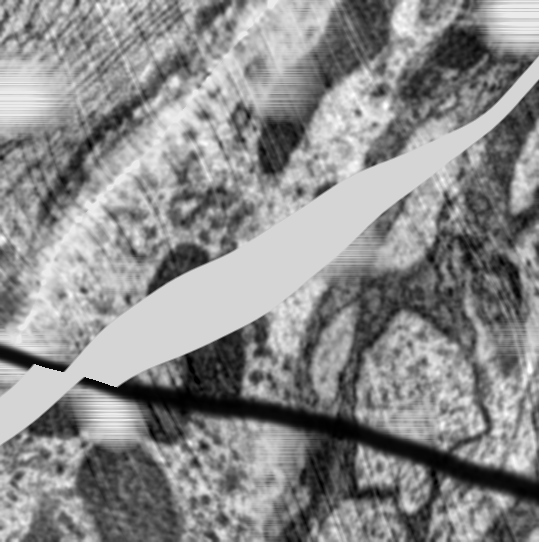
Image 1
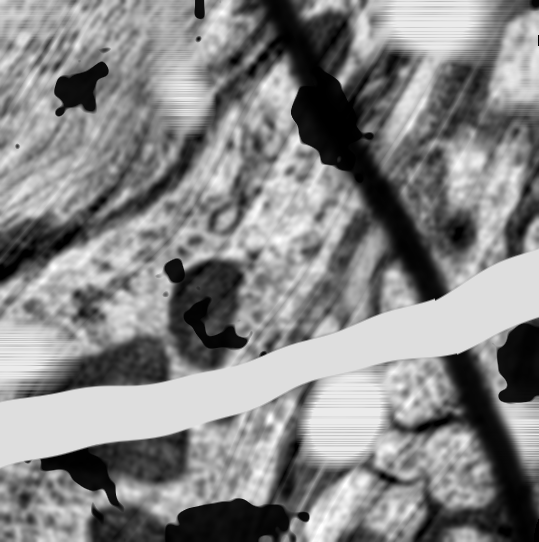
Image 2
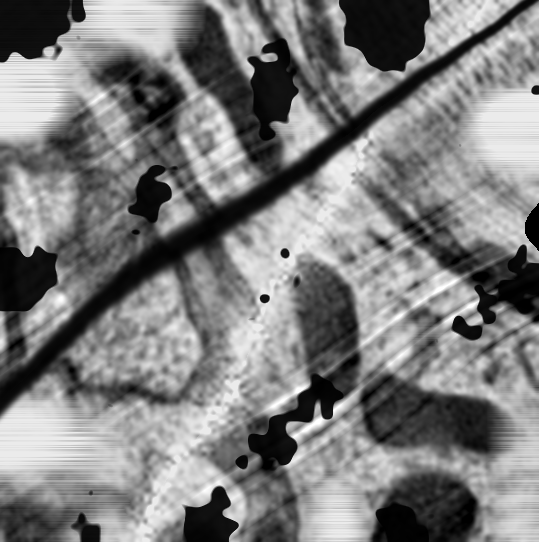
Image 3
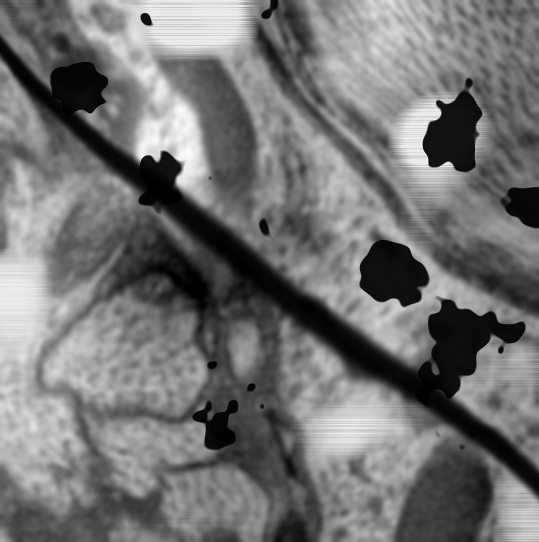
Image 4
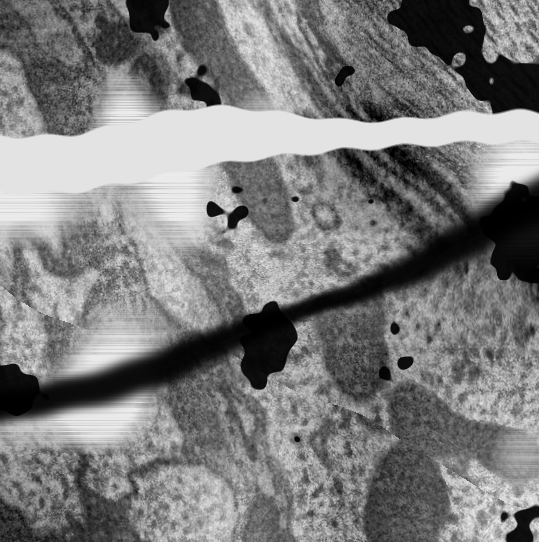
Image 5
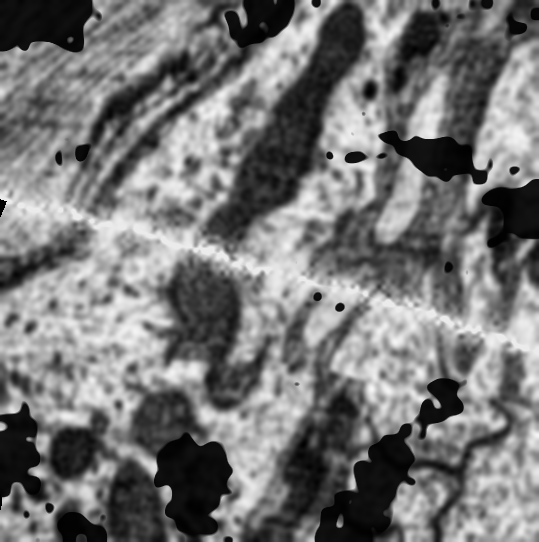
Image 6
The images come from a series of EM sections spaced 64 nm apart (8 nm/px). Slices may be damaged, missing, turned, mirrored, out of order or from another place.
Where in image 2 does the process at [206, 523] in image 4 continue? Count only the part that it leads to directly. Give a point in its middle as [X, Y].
[359, 520]

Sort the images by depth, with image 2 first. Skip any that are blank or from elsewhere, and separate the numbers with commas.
2, 3, 4, 5, 1, 6

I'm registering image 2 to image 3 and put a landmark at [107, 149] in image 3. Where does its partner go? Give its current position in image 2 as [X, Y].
[414, 134]

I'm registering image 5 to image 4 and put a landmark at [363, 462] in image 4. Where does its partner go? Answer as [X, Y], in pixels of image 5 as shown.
[326, 445]

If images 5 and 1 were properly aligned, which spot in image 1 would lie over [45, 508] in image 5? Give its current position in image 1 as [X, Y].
[470, 505]

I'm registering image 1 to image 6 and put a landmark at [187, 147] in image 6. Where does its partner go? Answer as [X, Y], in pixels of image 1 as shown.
[212, 125]

